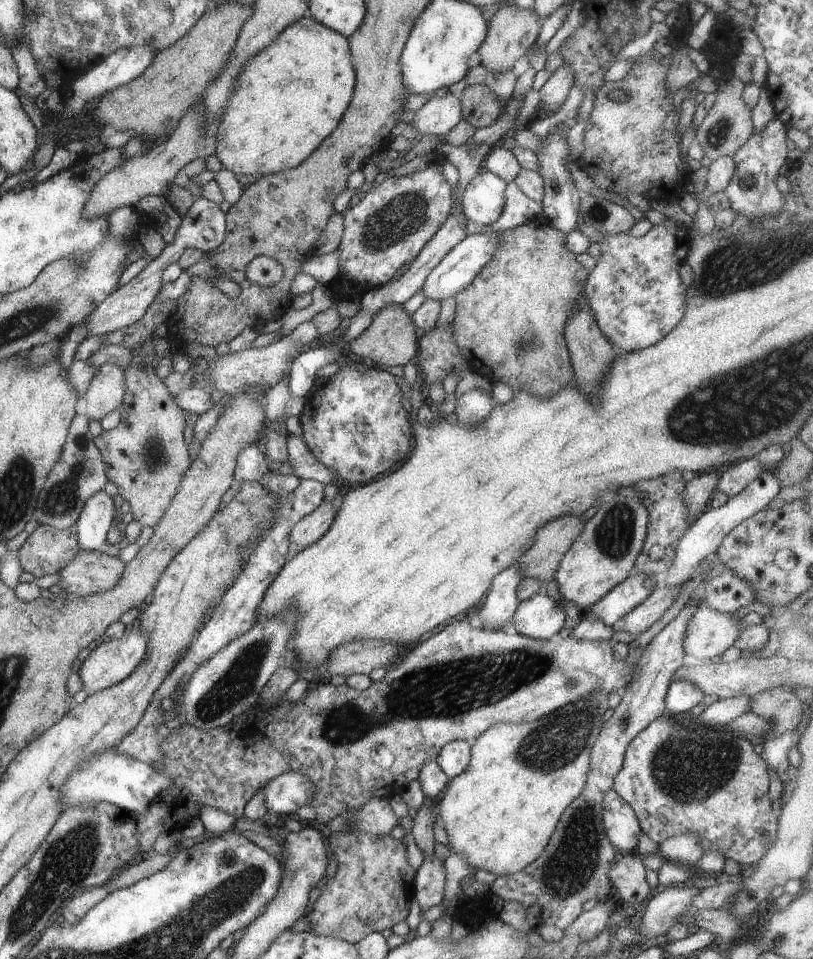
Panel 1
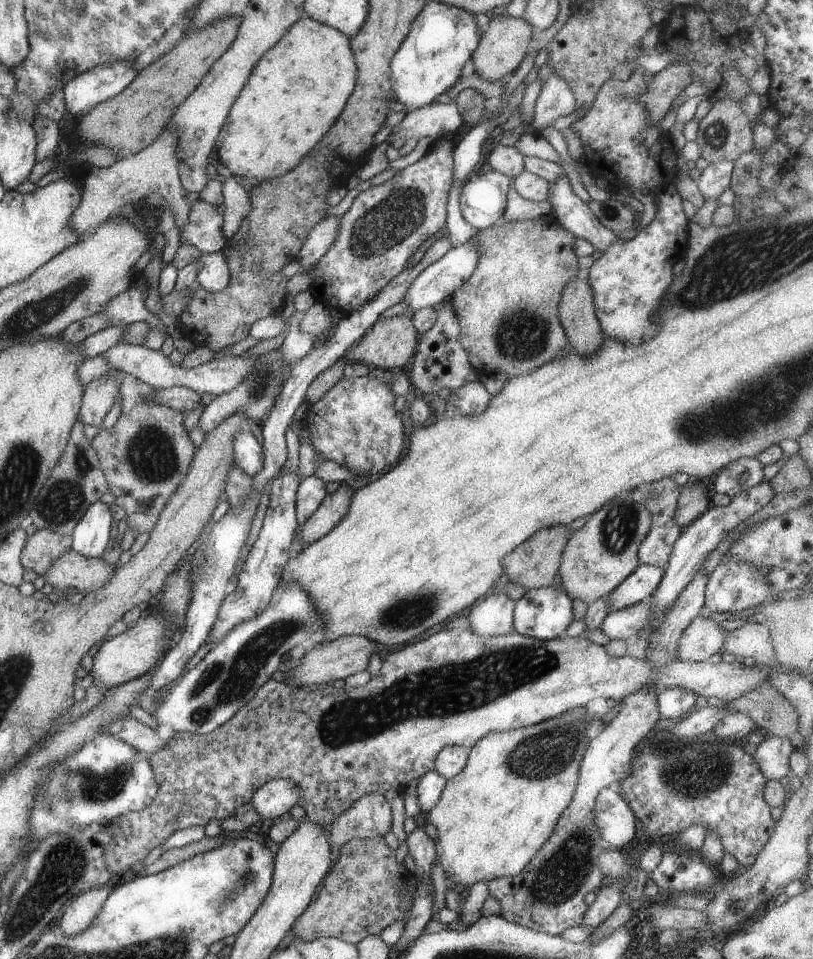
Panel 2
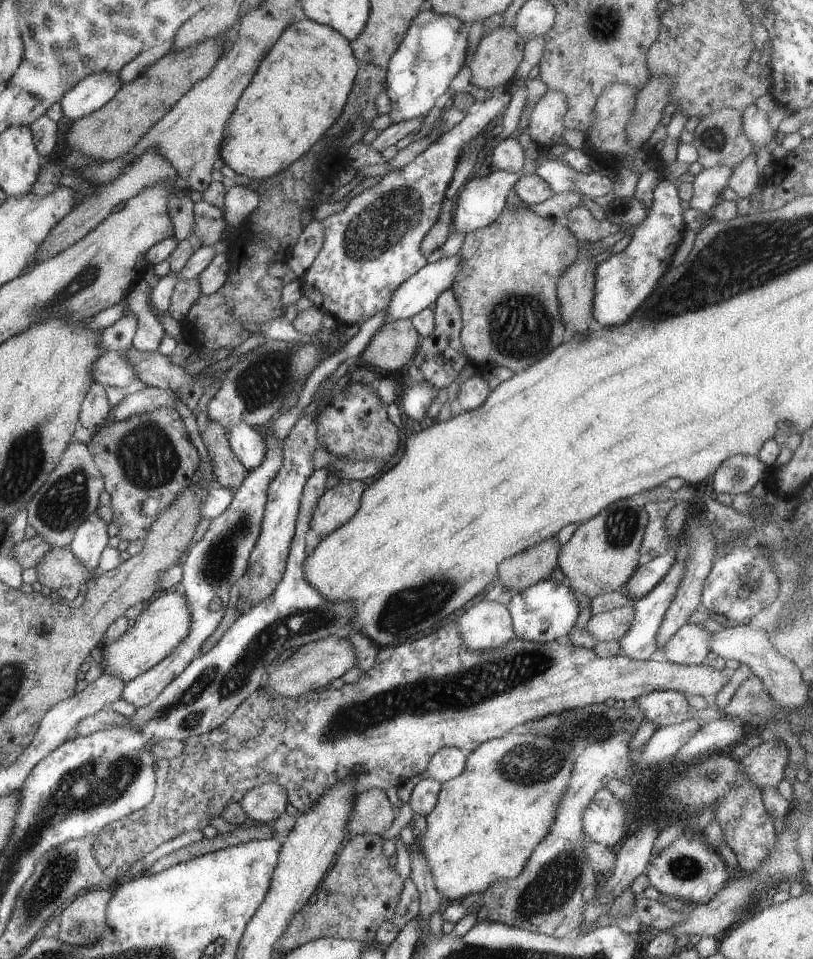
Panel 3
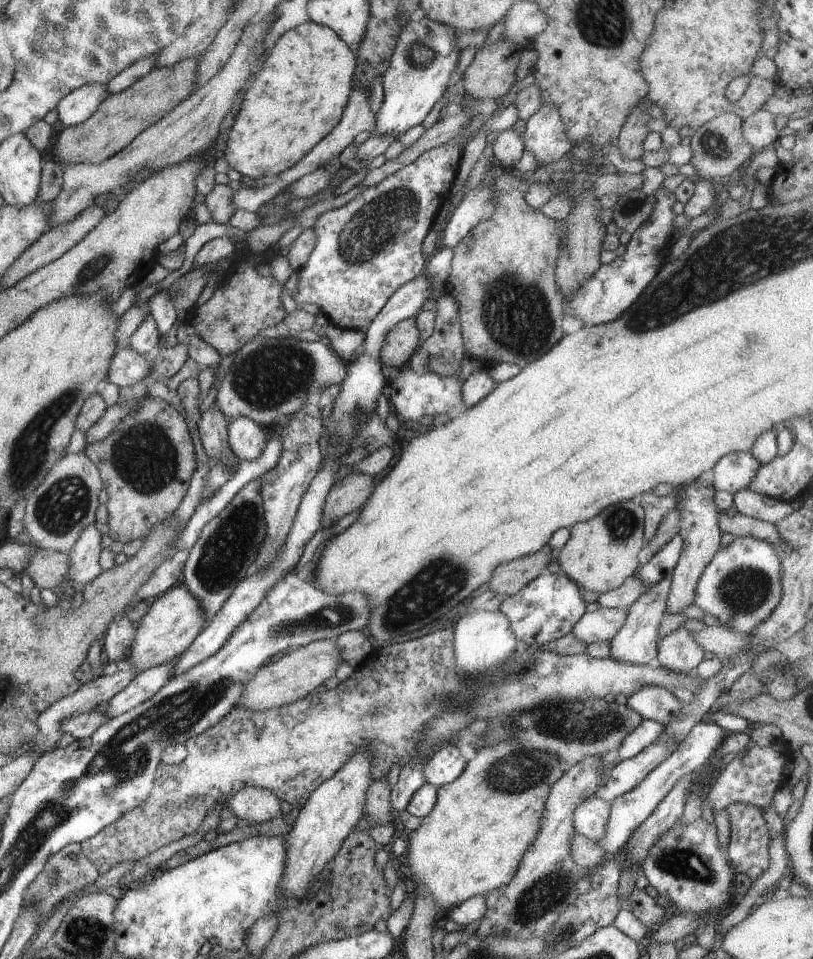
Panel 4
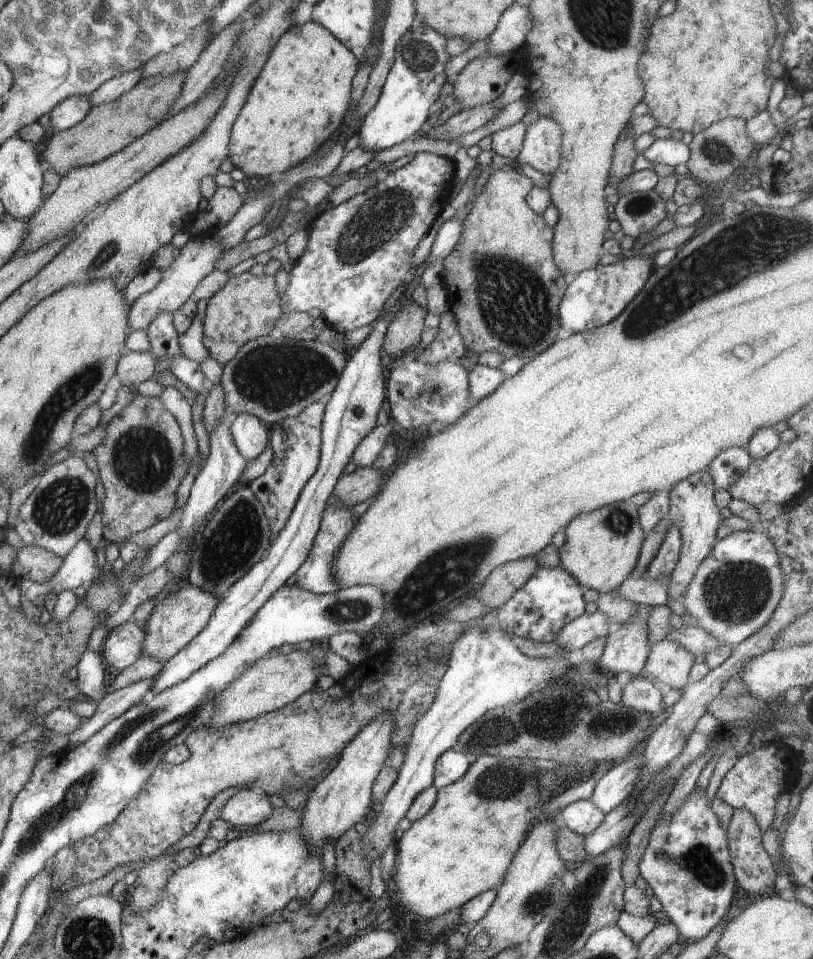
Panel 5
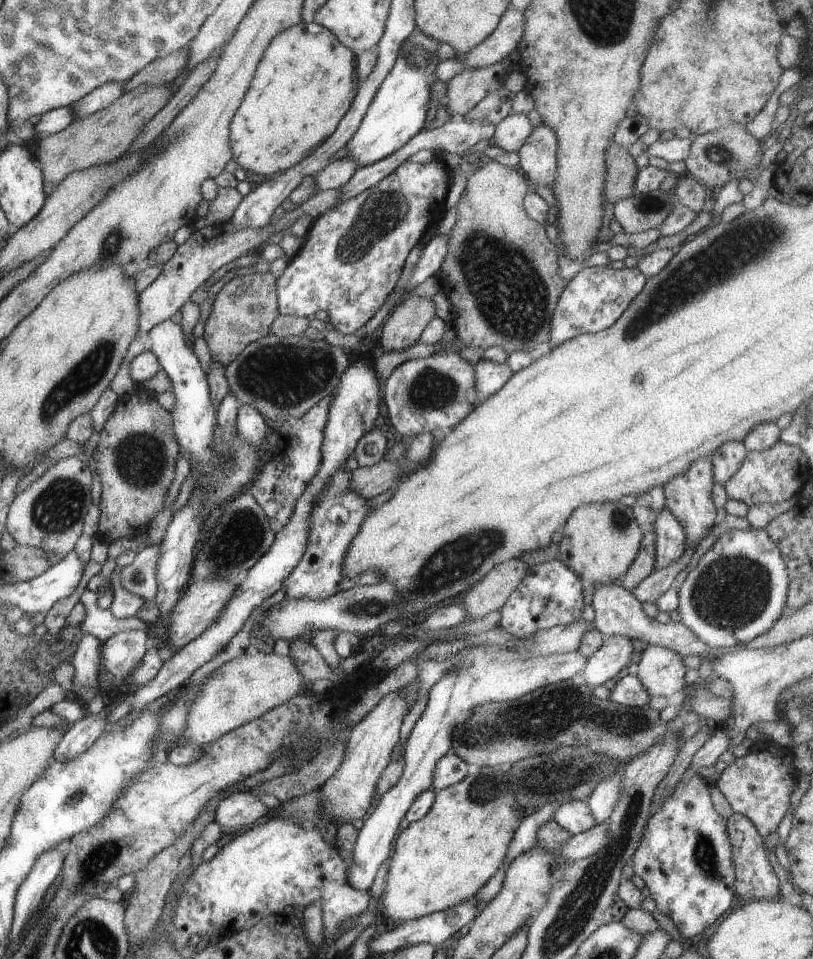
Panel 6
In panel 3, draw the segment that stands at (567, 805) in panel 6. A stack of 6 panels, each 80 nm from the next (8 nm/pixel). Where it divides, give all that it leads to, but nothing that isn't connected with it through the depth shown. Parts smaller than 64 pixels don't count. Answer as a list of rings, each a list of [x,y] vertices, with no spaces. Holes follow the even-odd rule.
[[[607,788],[599,789],[583,809],[586,838],[606,847],[615,848],[627,836],[629,824],[624,806]]]

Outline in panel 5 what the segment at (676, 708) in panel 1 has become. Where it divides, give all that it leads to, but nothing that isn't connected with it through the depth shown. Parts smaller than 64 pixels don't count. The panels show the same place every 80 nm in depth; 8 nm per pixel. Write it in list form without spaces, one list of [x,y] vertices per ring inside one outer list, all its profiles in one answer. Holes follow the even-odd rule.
[[[633,676],[621,690],[621,703],[630,709],[656,716],[664,709],[661,693],[653,682]]]

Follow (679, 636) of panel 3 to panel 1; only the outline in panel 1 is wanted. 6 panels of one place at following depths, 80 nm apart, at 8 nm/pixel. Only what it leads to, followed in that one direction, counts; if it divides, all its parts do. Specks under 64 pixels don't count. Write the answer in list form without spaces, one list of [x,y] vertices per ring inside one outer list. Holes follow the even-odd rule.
[[[701,601],[685,626],[683,654],[700,662],[711,660],[732,646],[741,630],[739,620],[733,619],[731,613],[715,612]]]

